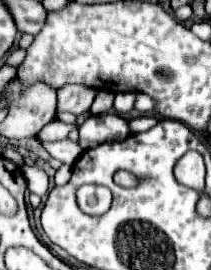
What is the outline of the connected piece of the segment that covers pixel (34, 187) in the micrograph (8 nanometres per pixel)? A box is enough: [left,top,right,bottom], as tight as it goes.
[23,166,49,196]

